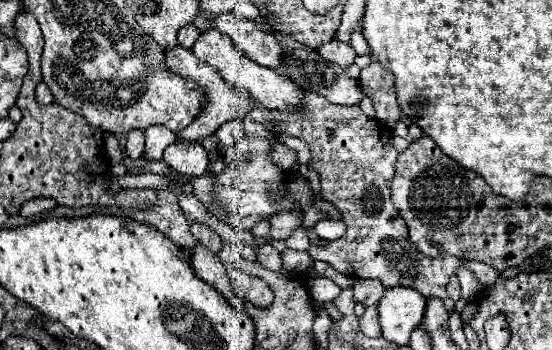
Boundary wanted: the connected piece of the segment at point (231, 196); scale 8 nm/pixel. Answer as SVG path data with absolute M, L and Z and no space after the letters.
M242 138L234 148L224 150L224 164L226 158L242 158L242 156L248 158L240 168L232 170L226 166L226 170L220 176L216 176L216 186L214 186L216 198L220 200L220 204L226 204L224 220L236 230L252 230L252 226L260 218L270 218L274 212L280 210L300 210L296 204L286 200L286 194L282 194L276 202L266 196L266 190L280 188L282 180L286 178L284 172L268 160L268 150L270 150L268 138Z

